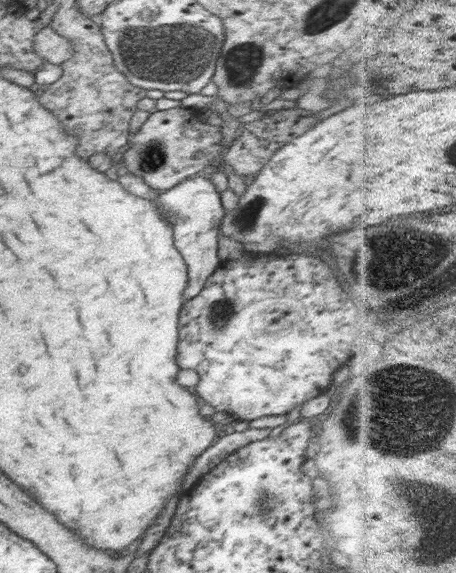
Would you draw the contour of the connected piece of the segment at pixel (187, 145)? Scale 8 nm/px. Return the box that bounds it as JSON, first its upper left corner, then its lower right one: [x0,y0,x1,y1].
[120,106,229,191]

